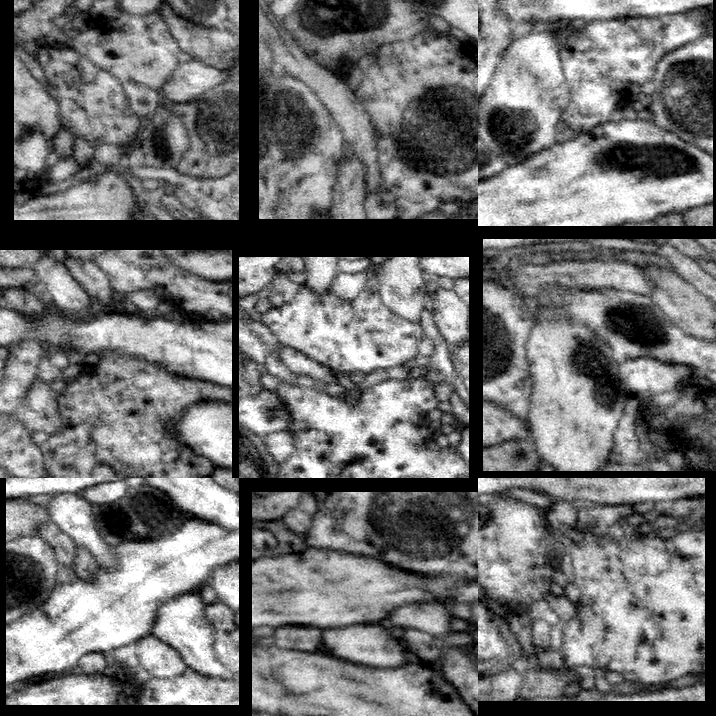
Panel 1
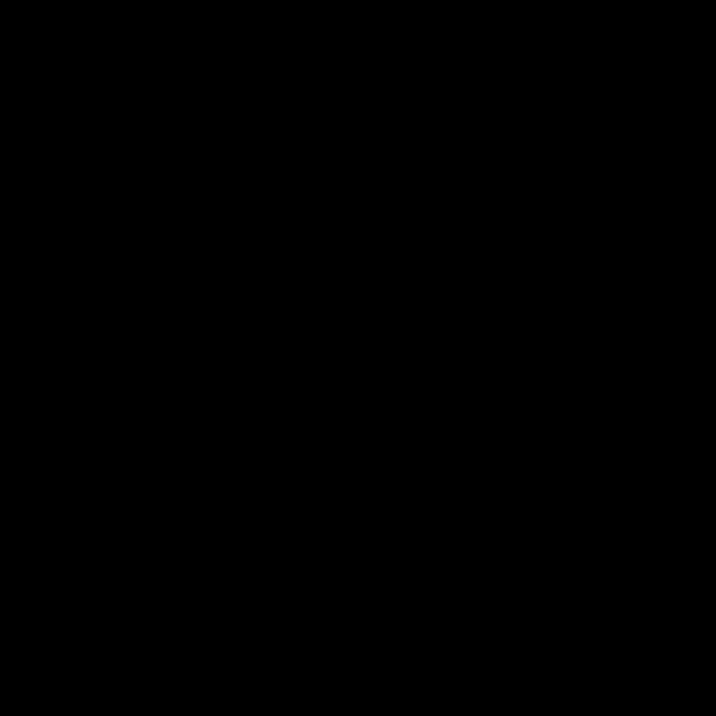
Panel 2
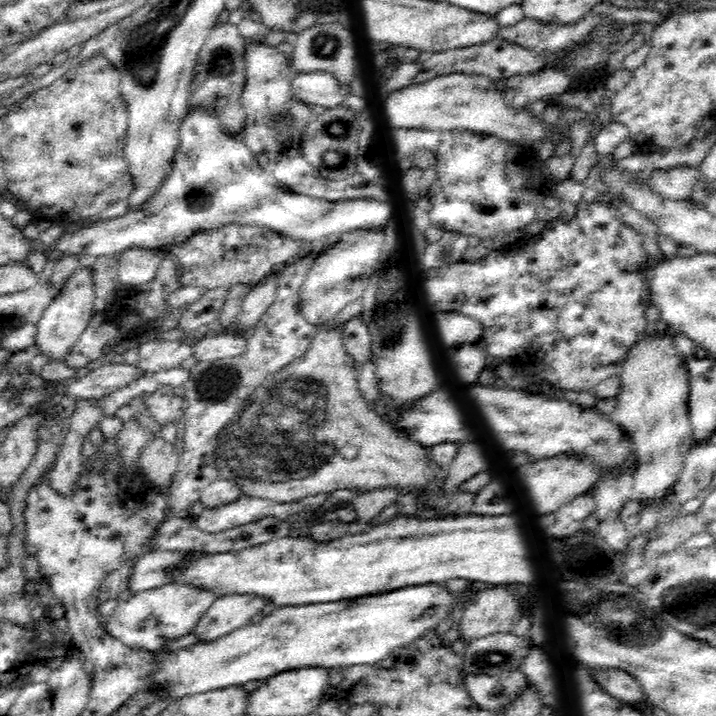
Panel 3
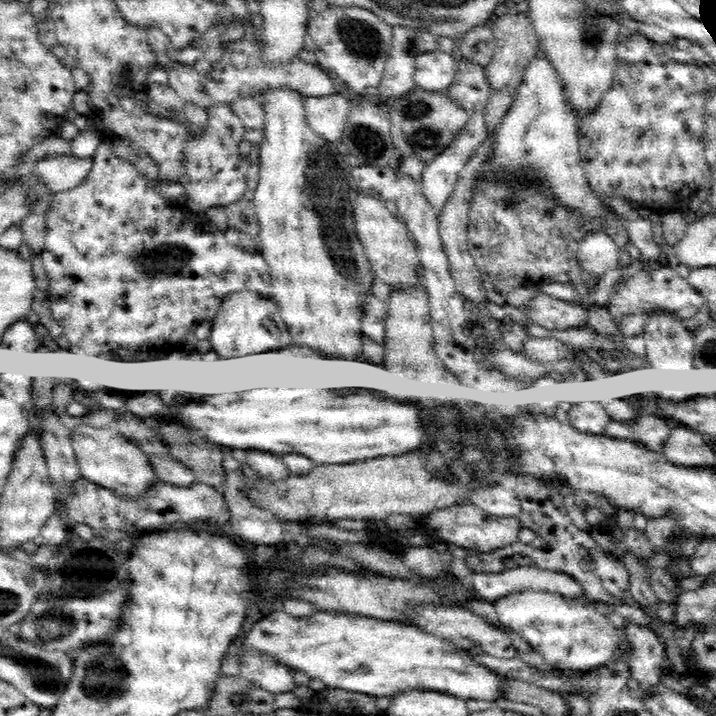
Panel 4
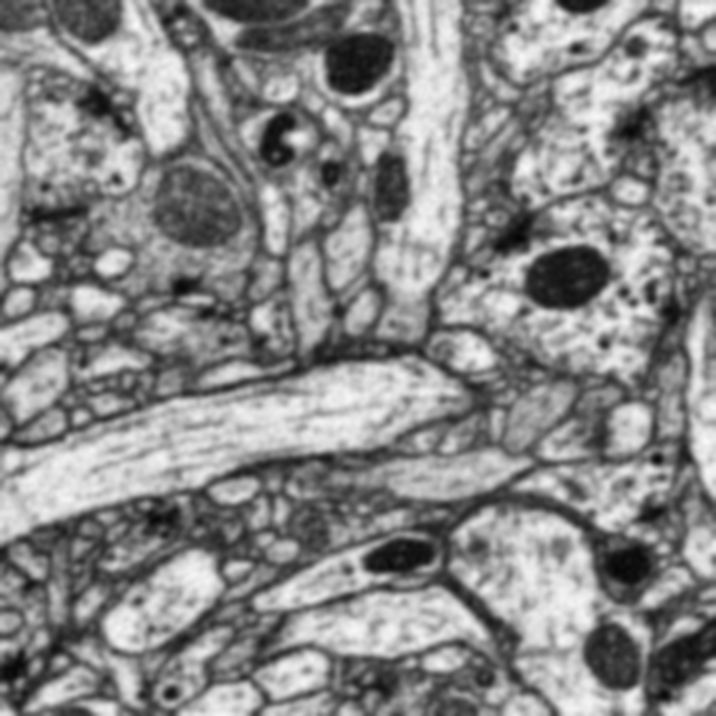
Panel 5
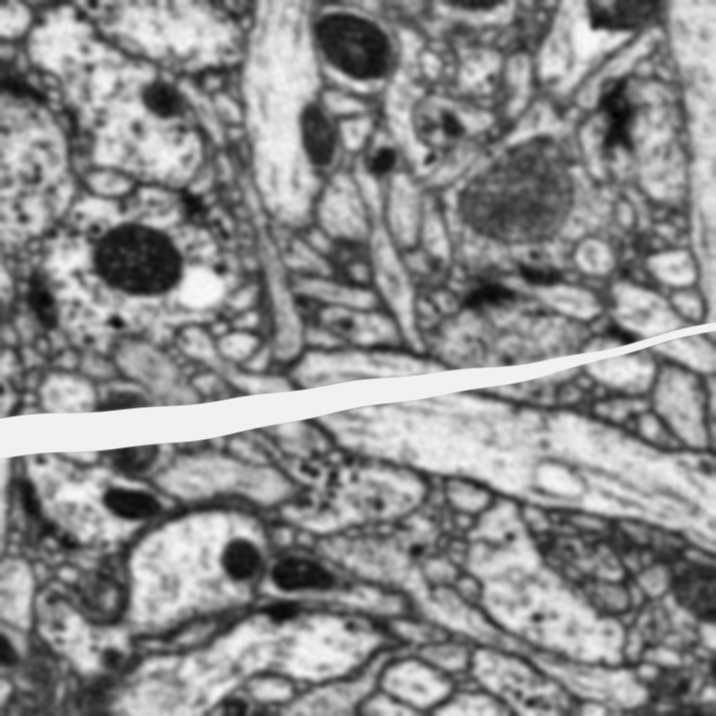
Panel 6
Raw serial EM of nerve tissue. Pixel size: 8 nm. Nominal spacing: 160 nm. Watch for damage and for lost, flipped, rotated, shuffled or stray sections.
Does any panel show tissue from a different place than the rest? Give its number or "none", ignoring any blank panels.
none

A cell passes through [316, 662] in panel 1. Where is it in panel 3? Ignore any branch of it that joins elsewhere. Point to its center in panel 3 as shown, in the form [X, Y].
[360, 630]

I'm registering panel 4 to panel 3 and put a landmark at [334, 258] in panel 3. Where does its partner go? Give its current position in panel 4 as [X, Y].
[407, 248]

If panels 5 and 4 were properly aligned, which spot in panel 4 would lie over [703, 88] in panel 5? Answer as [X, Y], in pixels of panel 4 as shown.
[12, 69]

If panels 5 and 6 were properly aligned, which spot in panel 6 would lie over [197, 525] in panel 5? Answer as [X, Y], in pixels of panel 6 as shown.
[519, 534]

